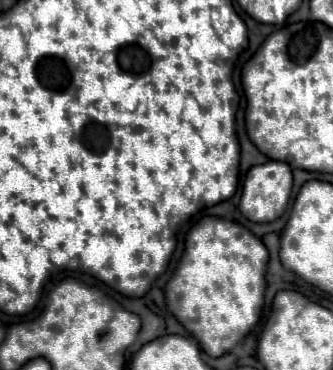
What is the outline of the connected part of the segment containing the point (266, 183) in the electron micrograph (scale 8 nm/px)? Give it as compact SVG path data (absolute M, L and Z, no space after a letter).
M267 160L265 164L257 164L247 172L243 180L239 210L251 222L273 222L285 212L291 196L291 188L293 188L293 174L289 164L279 160Z

